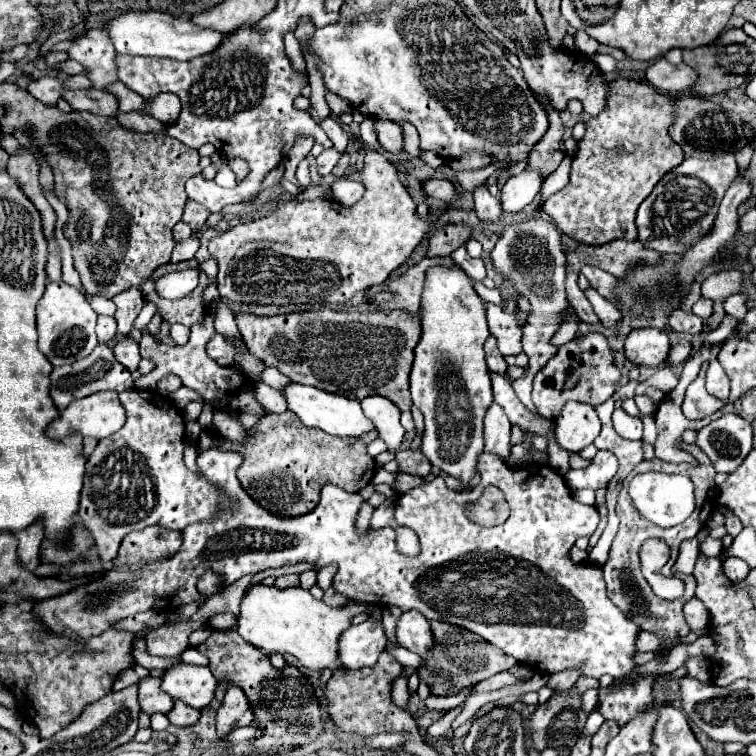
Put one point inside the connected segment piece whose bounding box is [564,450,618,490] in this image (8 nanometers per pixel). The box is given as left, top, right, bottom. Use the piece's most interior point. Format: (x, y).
(603, 466)

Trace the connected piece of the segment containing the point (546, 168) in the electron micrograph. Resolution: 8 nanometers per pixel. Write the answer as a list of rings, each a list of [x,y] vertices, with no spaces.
[[[542,102],[544,108],[548,110],[548,118],[550,118],[550,128],[548,132],[544,134],[544,138],[532,148],[532,154],[528,156],[528,168],[536,168],[536,172],[540,172],[544,178],[550,176],[558,166],[560,162],[564,160],[564,152],[560,150],[560,140],[562,140],[562,120],[560,120],[560,114],[550,108],[546,102]]]

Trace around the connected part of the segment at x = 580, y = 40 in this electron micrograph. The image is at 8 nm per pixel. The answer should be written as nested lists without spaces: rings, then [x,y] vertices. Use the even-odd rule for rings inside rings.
[[[578,30],[576,32],[576,48],[578,48],[578,52],[582,52],[586,56],[594,56],[596,50],[600,48],[600,42],[598,40],[592,40],[586,32]]]

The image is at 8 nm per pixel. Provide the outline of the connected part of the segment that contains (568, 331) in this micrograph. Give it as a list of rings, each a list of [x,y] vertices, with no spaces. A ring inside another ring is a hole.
[[[570,312],[568,318],[566,318],[566,322],[558,328],[556,336],[552,336],[552,344],[554,346],[562,346],[562,344],[570,342],[572,336],[576,336],[576,330],[578,330],[578,316],[574,312]]]

